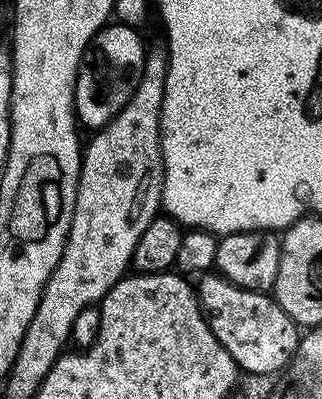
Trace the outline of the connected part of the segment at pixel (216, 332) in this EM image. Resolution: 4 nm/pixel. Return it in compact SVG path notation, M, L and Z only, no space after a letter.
M203 275L197 281L199 307L203 310L213 335L229 351L236 366L247 373L267 377L278 369L286 370L299 348L300 330L274 296L258 289L242 289L218 275Z

